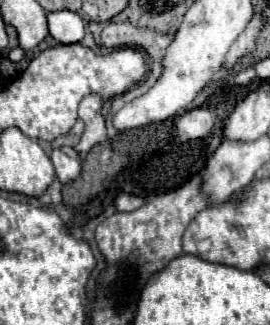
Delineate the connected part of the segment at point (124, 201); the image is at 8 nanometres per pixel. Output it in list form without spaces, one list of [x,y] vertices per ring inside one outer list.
[[[121,194],[117,198],[117,202],[115,202],[115,206],[117,206],[119,212],[133,212],[133,210],[141,208],[143,204],[145,204],[145,198],[135,196],[135,194]]]

